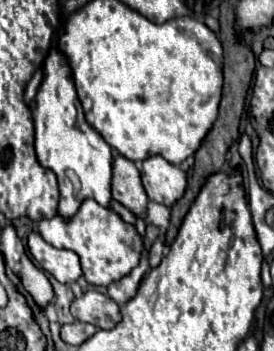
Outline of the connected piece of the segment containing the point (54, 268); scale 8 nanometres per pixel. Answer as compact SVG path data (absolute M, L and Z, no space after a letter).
M30 233L28 249L32 257L40 263L40 267L52 273L60 283L72 283L82 275L80 259L74 251L52 247L38 233Z

